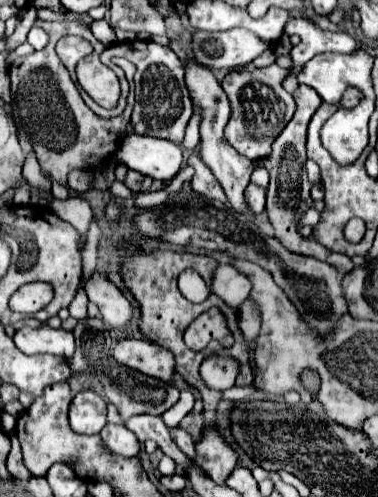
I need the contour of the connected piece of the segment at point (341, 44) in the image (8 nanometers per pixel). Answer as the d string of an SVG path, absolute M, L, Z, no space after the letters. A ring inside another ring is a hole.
M293 17L285 25L287 35L301 35L301 43L291 49L291 69L303 67L309 59L313 59L319 53L325 51L337 51L337 53L353 53L361 49L361 43L353 39L349 33L329 33L323 29L317 29L309 19L305 17Z

